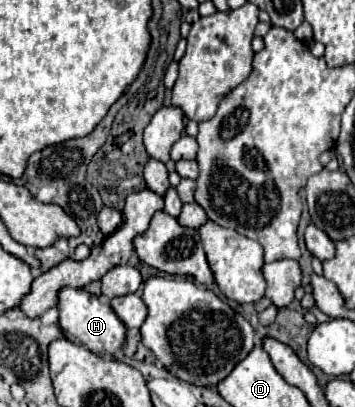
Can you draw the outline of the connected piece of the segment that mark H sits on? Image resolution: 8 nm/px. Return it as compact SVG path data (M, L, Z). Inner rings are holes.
M62 288L62 292L58 292L58 304L56 306L60 312L60 316L58 316L60 330L64 334L68 332L72 338L76 338L88 350L92 350L92 352L106 350L106 352L114 354L124 344L126 326L118 320L118 316L112 312L112 308L108 304L100 304L100 300L94 294L90 294L86 290Z

